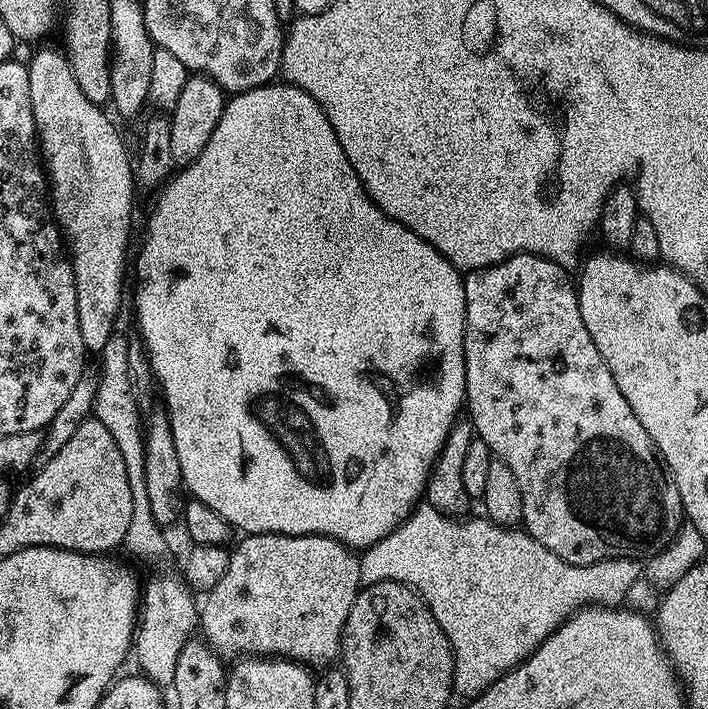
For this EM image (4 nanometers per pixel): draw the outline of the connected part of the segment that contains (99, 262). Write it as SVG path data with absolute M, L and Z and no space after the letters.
M59 47L40 48L29 60L26 60L28 69L28 81L30 82L30 106L36 123L38 137L38 152L42 157L43 167L46 169L46 180L50 185L50 207L54 213L54 219L62 233L63 243L66 245L67 255L70 257L74 282L76 283L76 297L78 298L78 330L82 330L82 342L89 353L99 354L103 347L110 342L110 336L114 333L112 323L120 312L120 290L124 286L124 254L128 250L128 234L132 230L132 186L134 187L134 164L124 149L124 140L116 133L114 125L108 121L105 109L99 104L92 104L74 82L74 76L68 66L67 57Z

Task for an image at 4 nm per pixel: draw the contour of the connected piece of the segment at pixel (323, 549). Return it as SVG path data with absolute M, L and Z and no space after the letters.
M261 532L259 534L248 534L235 549L231 549L226 566L226 574L218 578L218 586L214 586L203 597L198 608L198 628L203 639L221 657L252 657L252 658L287 658L295 660L312 670L323 670L333 663L332 659L340 656L340 637L344 634L346 618L350 614L350 606L354 606L356 595L362 587L360 582L360 556L353 549L347 548L342 542L338 542L329 536L283 536L273 532Z

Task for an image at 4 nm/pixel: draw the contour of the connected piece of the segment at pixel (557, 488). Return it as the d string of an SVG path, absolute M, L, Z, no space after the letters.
M517 254L508 256L504 260L499 260L497 264L491 264L485 268L475 268L474 271L464 276L464 293L466 294L466 318L464 319L464 366L466 368L466 386L464 394L466 397L466 412L468 410L470 423L474 429L475 435L482 442L486 442L486 446L492 451L493 457L502 462L506 462L506 466L510 466L510 471L514 473L514 478L518 482L518 490L522 490L522 528L528 535L533 536L538 542L542 542L542 546L546 546L546 550L550 550L554 554L558 554L558 558L562 558L571 564L593 564L599 560L611 560L613 556L630 556L633 558L647 558L653 552L660 552L672 542L673 536L679 530L682 523L682 509L680 507L680 495L674 485L656 451L652 445L650 434L646 434L646 430L642 426L642 422L638 422L638 418L634 414L634 410L630 410L630 402L626 402L626 398L622 398L622 390L618 390L618 382L614 382L614 374L610 374L610 370L606 366L606 362L602 358L602 354L598 354L598 346L594 346L594 338L590 338L590 330L586 330L586 322L582 322L582 310L580 309L580 300L576 296L576 284L574 283L567 271L555 264L552 260L547 260L544 256L534 256L531 254Z

